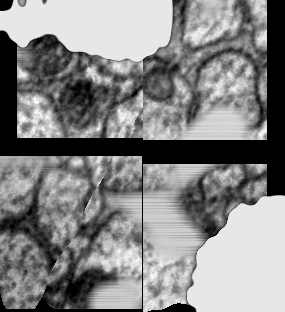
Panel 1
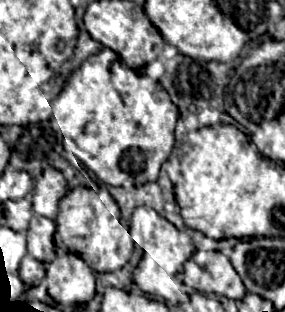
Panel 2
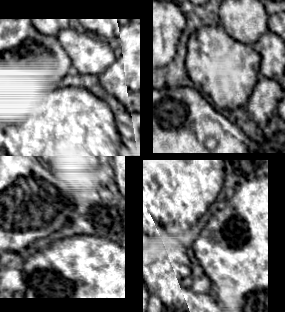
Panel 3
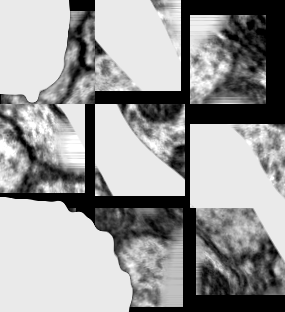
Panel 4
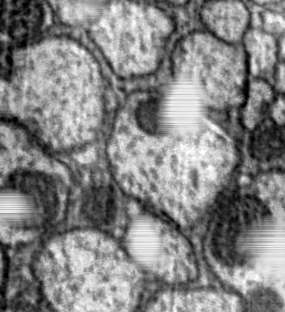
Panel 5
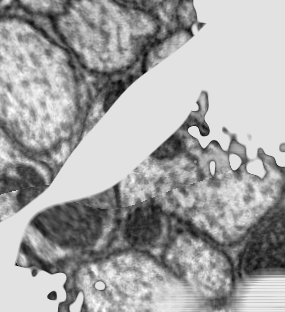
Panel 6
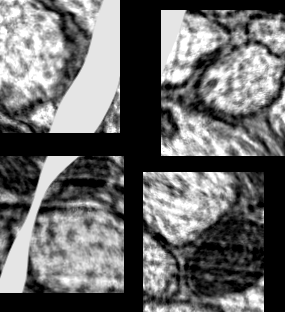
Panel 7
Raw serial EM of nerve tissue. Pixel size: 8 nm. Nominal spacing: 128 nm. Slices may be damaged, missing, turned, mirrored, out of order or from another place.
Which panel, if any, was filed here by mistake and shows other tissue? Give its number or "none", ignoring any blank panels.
none

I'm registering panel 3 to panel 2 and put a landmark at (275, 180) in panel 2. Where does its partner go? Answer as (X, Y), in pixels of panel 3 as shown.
(23, 146)

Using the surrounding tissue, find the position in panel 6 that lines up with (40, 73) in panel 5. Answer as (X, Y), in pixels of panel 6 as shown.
(7, 61)

